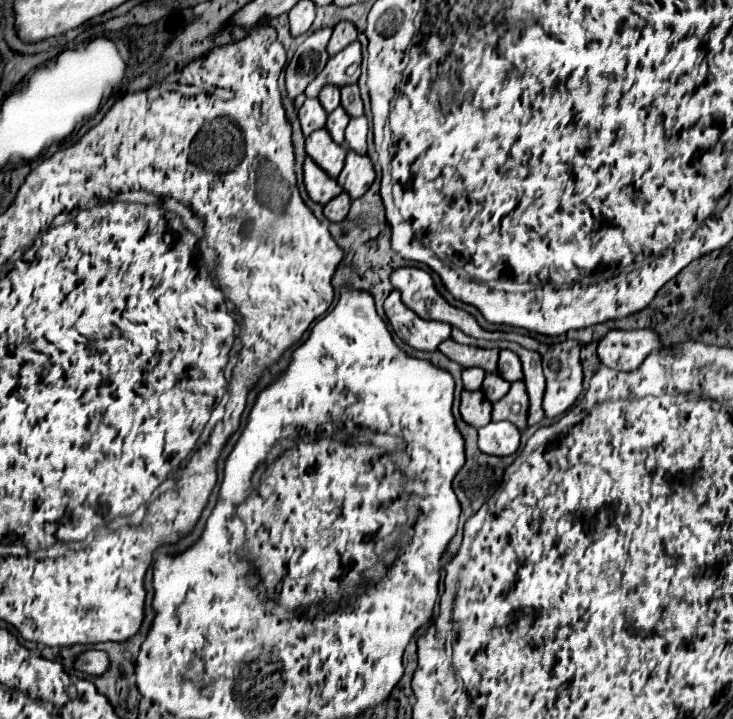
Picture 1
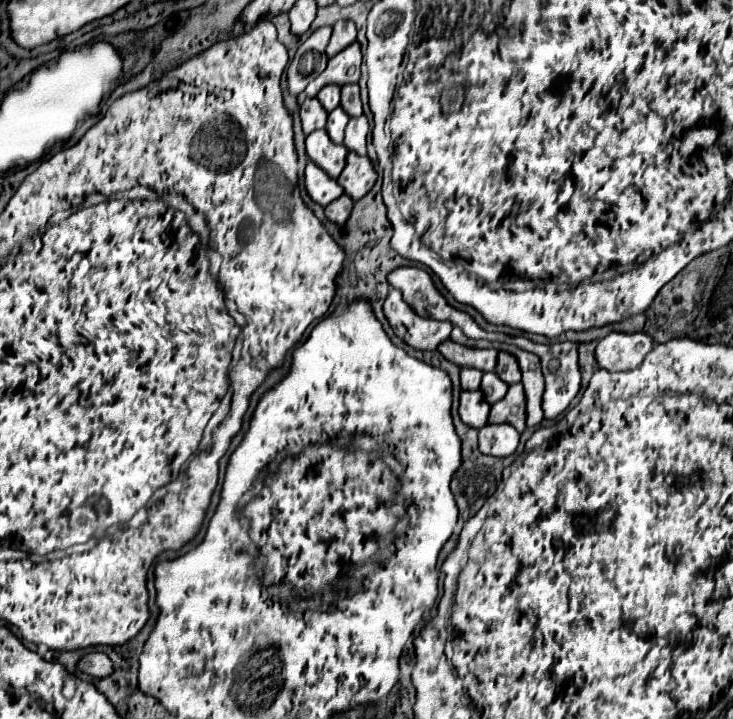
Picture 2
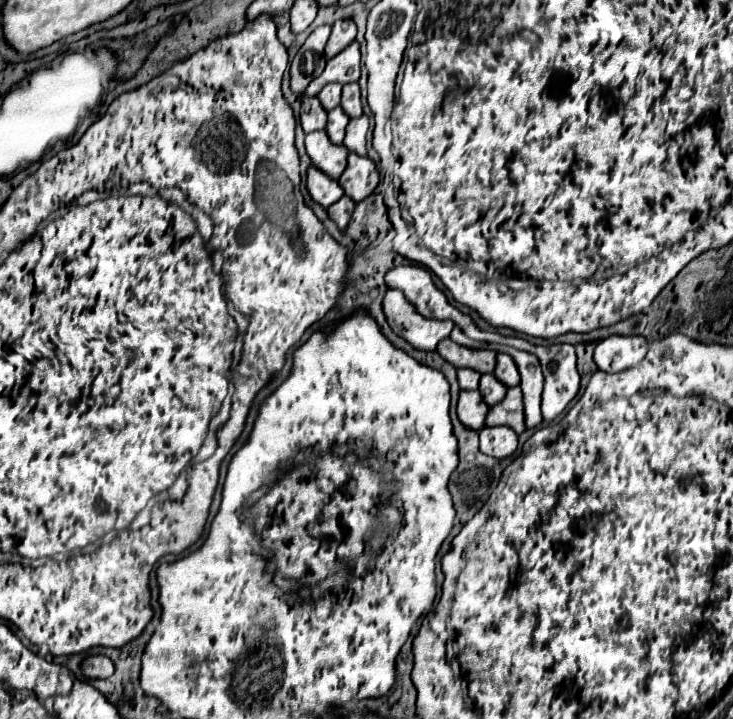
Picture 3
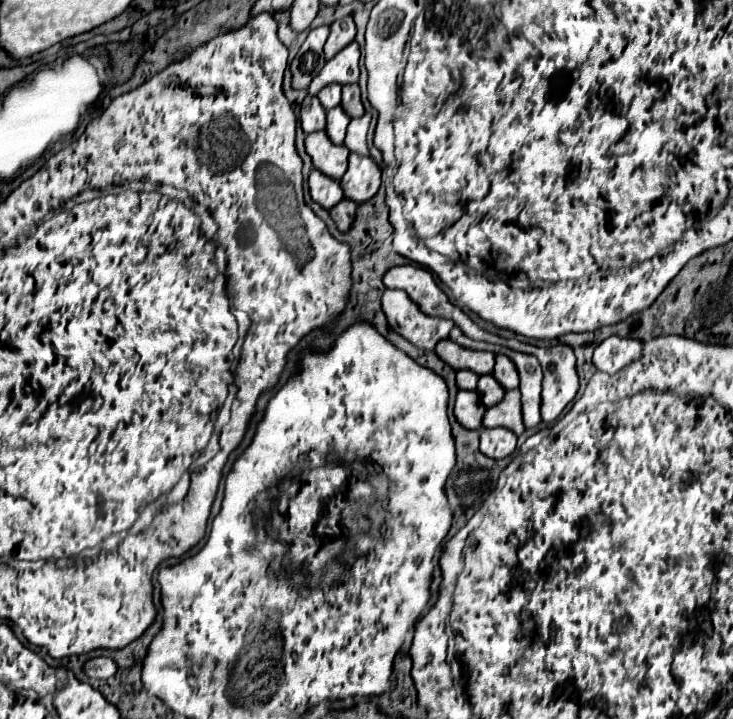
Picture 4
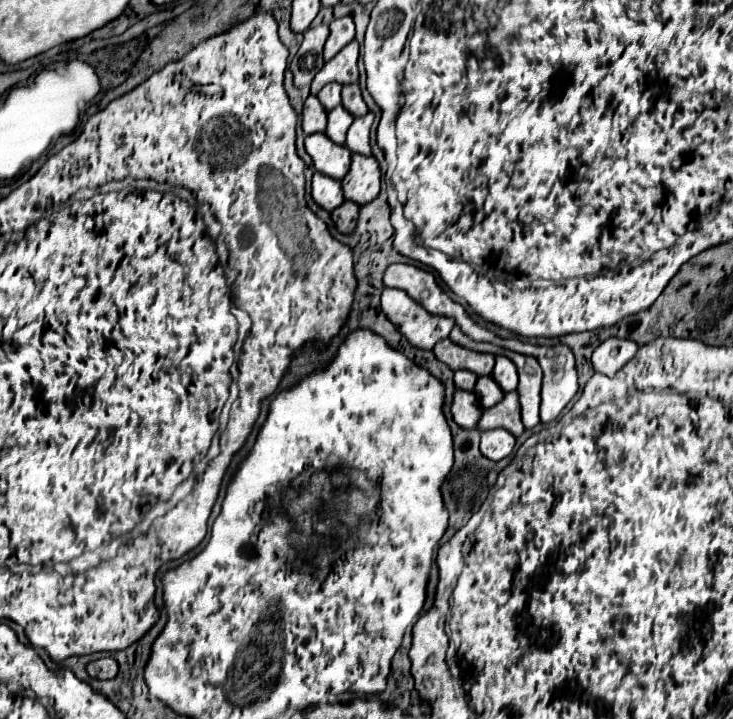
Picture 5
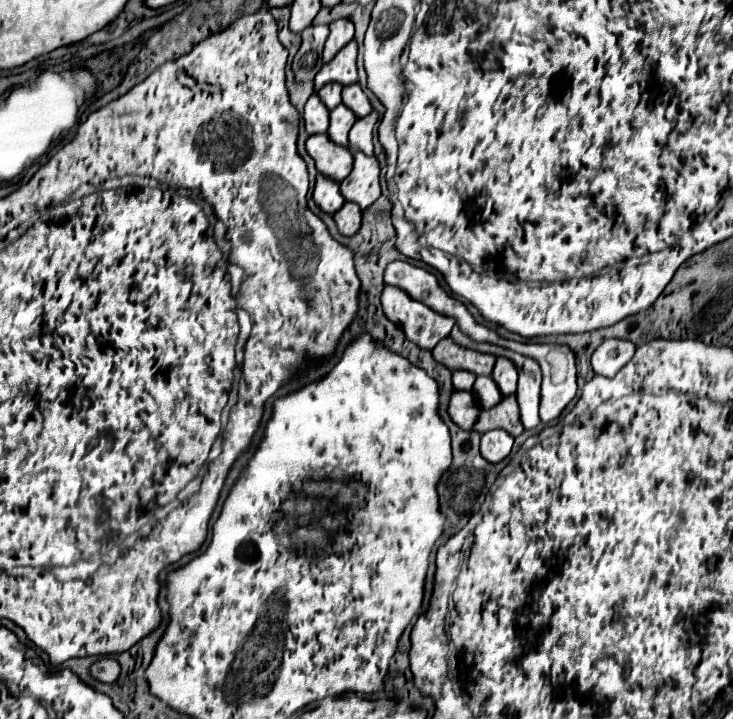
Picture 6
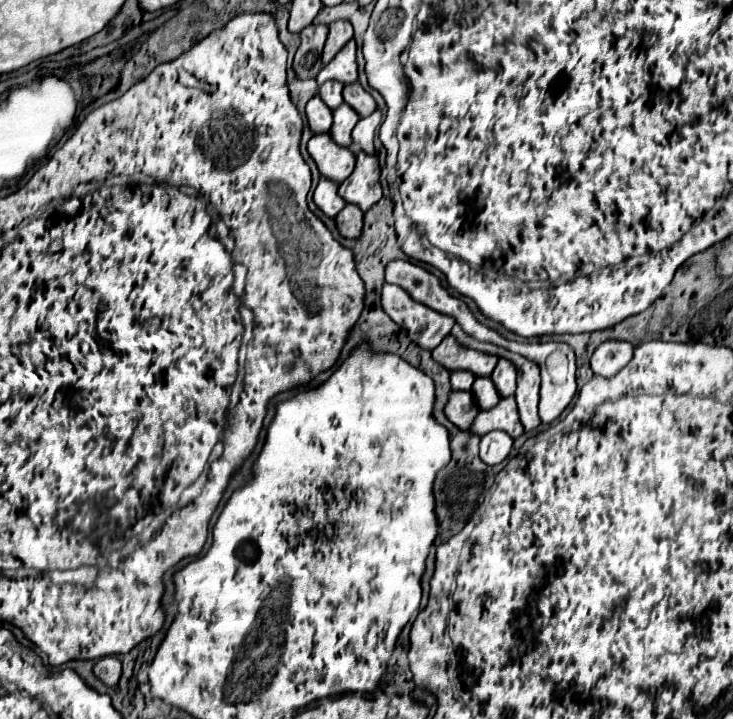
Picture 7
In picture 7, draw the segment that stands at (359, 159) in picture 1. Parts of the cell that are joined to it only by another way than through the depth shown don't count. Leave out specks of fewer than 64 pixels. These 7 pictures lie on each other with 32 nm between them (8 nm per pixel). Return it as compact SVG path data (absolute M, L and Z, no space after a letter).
M358 152L354 172L340 184L340 196L350 204L360 206L362 212L366 212L382 196L378 178L380 178L378 158Z

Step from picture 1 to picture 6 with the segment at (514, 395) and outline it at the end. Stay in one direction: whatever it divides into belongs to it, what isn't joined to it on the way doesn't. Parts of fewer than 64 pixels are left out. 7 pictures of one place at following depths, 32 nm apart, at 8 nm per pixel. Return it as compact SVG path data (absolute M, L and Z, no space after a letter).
M514 394L504 396L500 400L500 404L496 404L494 408L482 410L474 430L478 430L482 434L482 432L488 432L488 430L494 430L494 428L502 428L502 430L510 432L514 438L524 432L524 426L520 422L518 402L516 402Z

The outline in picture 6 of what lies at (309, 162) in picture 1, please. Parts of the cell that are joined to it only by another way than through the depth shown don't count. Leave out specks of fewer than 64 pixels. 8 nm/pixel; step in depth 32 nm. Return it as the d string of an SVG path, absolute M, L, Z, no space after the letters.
M322 174L316 176L316 184L314 184L314 194L312 196L314 196L314 202L328 214L334 214L344 204L344 196L340 194L340 184L334 182L334 180L328 180Z

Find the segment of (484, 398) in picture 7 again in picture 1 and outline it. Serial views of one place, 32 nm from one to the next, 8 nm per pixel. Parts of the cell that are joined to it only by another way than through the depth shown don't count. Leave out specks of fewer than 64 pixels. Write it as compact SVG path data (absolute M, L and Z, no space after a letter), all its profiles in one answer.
M496 372L486 374L484 384L482 384L482 392L484 392L484 396L488 396L490 402L500 400L508 390L510 390L510 382L506 382L500 374L496 374Z

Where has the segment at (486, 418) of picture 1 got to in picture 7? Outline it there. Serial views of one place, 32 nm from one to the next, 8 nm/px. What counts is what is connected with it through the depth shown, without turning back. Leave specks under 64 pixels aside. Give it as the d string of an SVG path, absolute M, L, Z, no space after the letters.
M452 392L450 394L450 400L446 404L446 416L460 430L470 430L478 412L480 410L476 408L476 402L472 400L470 392Z

